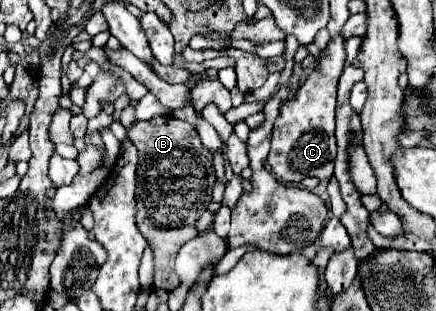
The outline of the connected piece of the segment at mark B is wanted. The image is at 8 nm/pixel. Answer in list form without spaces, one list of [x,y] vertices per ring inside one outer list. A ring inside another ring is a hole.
[[[155,117],[149,121],[137,121],[127,129],[127,137],[139,147],[137,167],[137,227],[149,241],[155,257],[155,287],[177,287],[177,275],[173,273],[173,261],[183,243],[193,239],[199,231],[195,221],[211,203],[215,185],[215,169],[211,153],[201,145],[193,125],[177,117]]]

